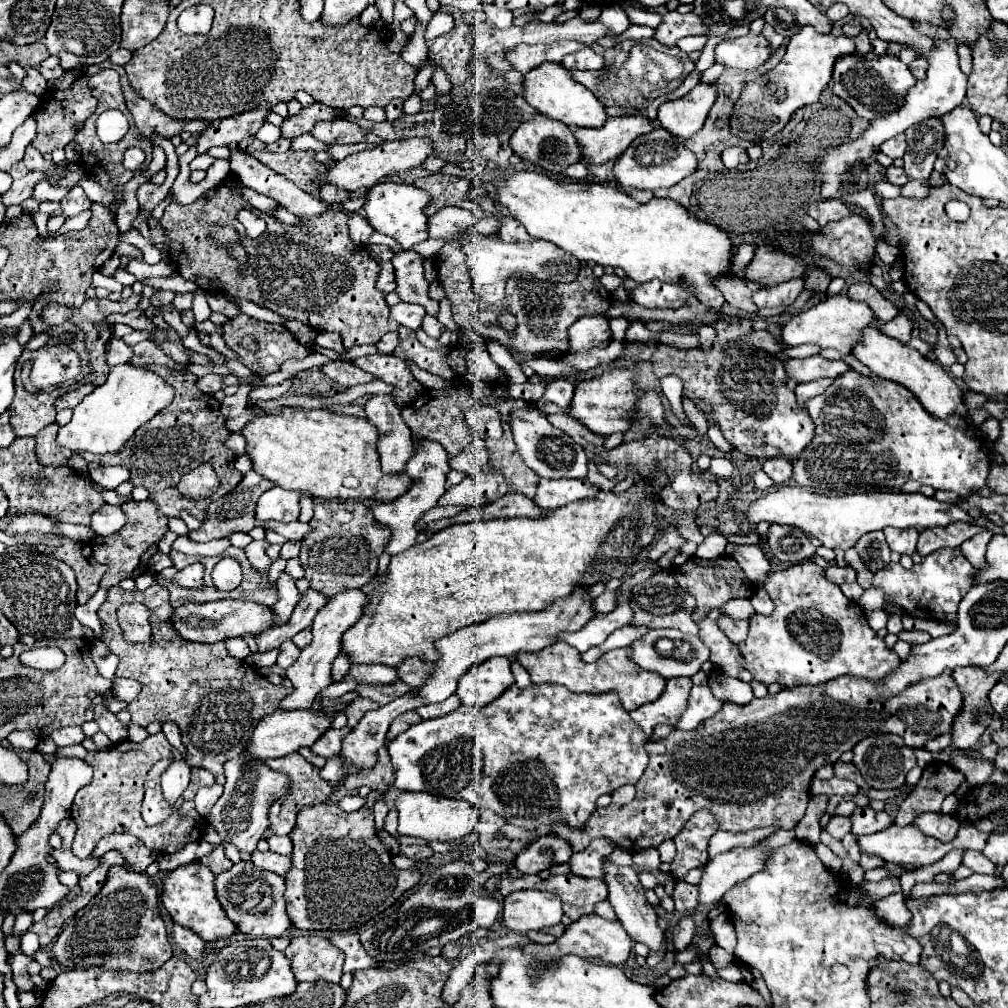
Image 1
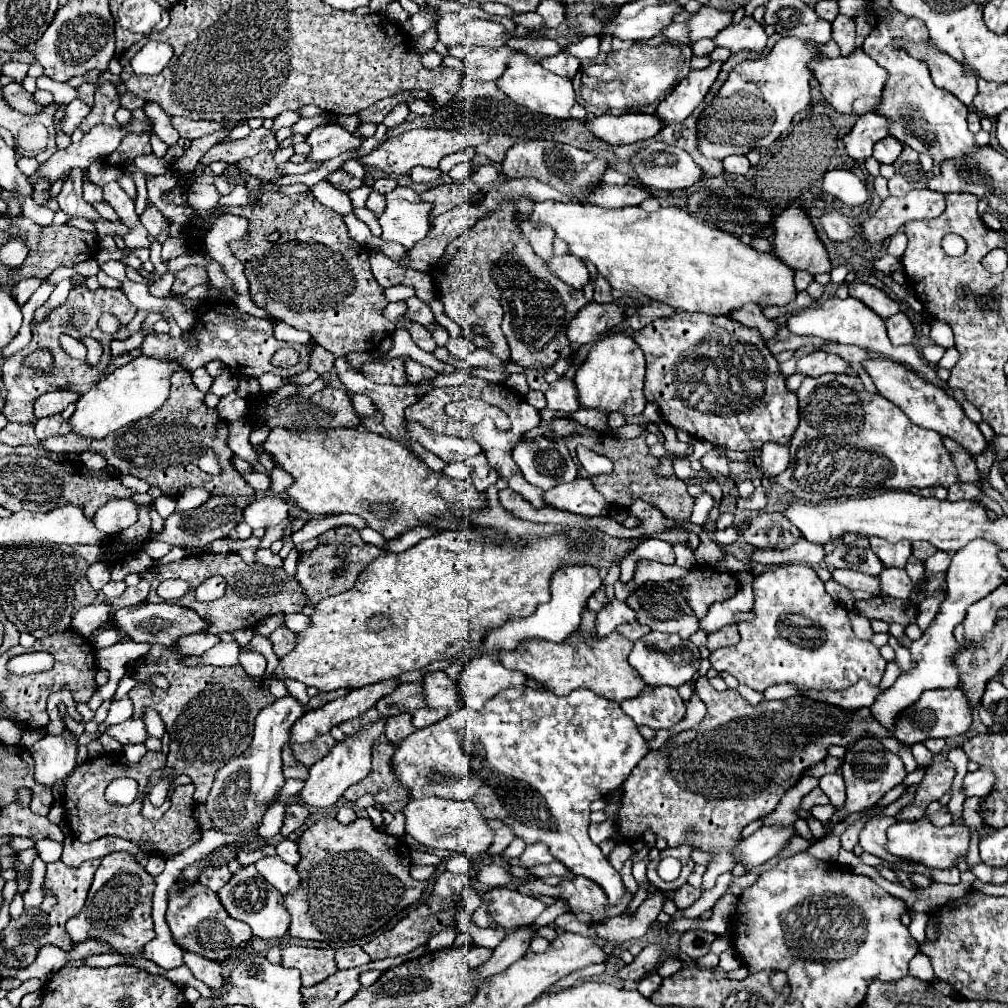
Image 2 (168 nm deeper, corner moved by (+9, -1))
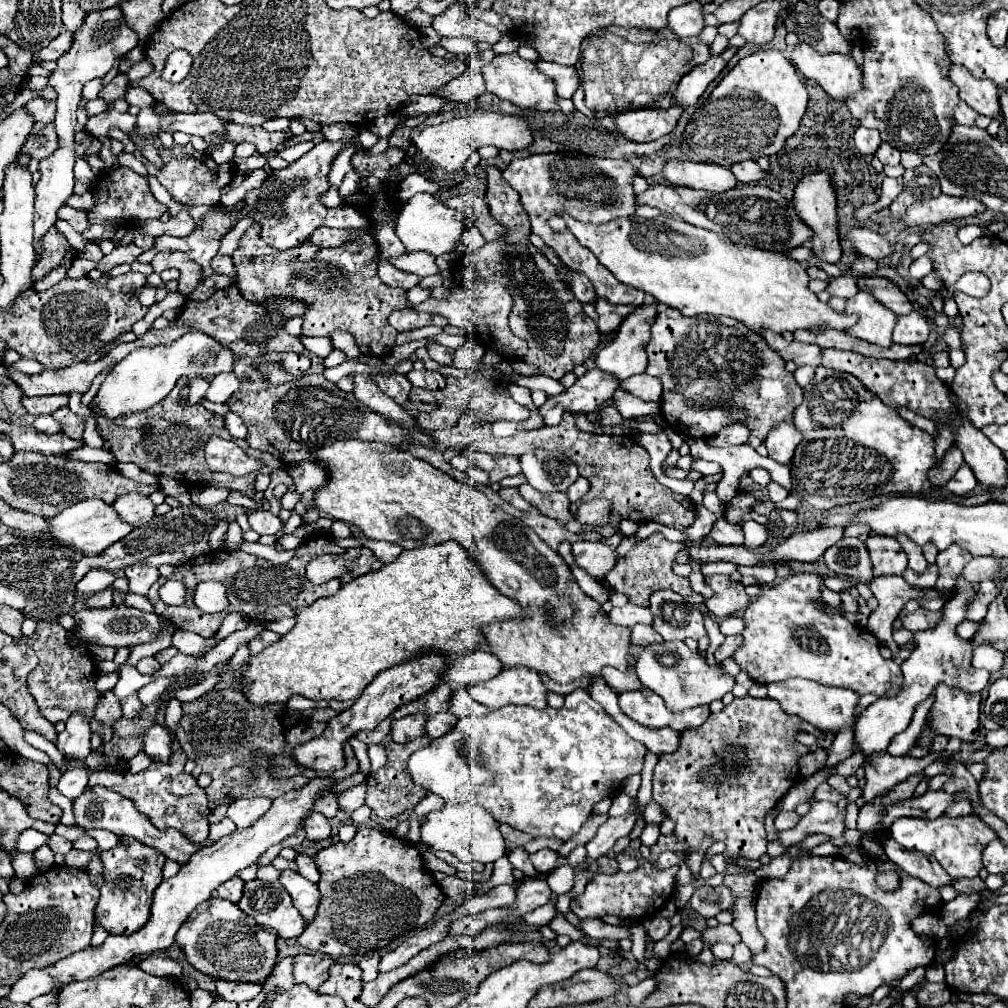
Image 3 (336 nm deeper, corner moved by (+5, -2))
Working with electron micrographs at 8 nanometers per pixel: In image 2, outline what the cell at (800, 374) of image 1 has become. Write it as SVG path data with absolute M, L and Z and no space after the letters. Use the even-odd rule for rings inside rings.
M815 350L815 352L809 352L809 354L805 354L805 356L801 356L797 360L797 372L803 374L803 376L817 378L817 376L823 376L827 372L851 374L851 366L843 358L839 358L835 354Z

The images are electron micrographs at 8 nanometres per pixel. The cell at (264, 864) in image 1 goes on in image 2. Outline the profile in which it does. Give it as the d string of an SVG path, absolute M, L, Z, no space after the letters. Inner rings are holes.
M265 856L265 858L257 860L255 868L281 894L289 894L299 884L299 876L297 876L295 866L281 862L281 858L277 858L277 856Z

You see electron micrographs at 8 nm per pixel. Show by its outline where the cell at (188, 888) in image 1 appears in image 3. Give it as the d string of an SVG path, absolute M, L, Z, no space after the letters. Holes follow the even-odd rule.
M211 897L200 904L177 931L175 943L187 961L211 979L235 983L263 983L271 977L277 961L277 933L255 923L235 903Z

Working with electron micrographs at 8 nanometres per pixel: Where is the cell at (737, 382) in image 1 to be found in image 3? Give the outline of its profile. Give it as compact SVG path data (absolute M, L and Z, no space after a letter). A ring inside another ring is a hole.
M667 307L651 327L647 355L647 375L663 383L661 415L681 437L715 437L731 423L729 411L741 407L749 411L749 419L743 423L751 429L751 435L765 439L771 427L791 419L801 403L803 391L793 373L785 369L785 359L761 335L729 317L685 317L681 311Z

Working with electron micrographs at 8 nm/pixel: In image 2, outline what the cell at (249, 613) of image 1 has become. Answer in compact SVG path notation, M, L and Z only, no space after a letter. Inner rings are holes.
M139 604L133 608L121 608L115 612L113 622L133 640L133 642L147 642L147 644L163 644L163 646L171 646L175 644L179 638L189 636L189 634L197 634L197 632L205 632L211 622L207 622L205 618L201 618L195 610L179 606L179 604Z

